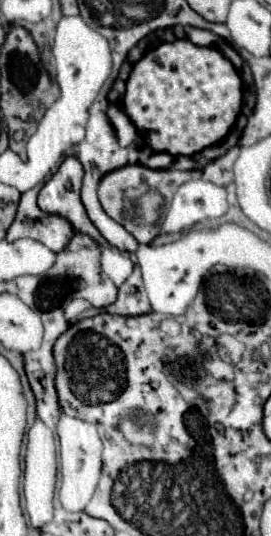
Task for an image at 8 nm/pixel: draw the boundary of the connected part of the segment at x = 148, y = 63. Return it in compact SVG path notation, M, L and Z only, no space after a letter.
M191 41L161 43L147 51L127 79L123 111L153 151L193 155L221 141L241 109L241 79L217 49Z

